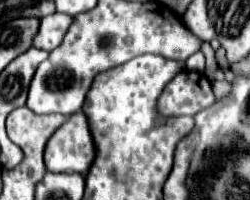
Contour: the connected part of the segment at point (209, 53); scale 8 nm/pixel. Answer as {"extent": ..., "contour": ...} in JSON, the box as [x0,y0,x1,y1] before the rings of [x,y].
{"extent":[201,42,217,80],"contour":[[[201,42],[201,52],[205,54],[205,58],[207,58],[207,70],[205,70],[205,74],[209,76],[209,80],[213,80],[213,68],[217,68],[217,64],[215,64],[215,52],[213,52],[213,48],[209,46],[209,42]]]}

